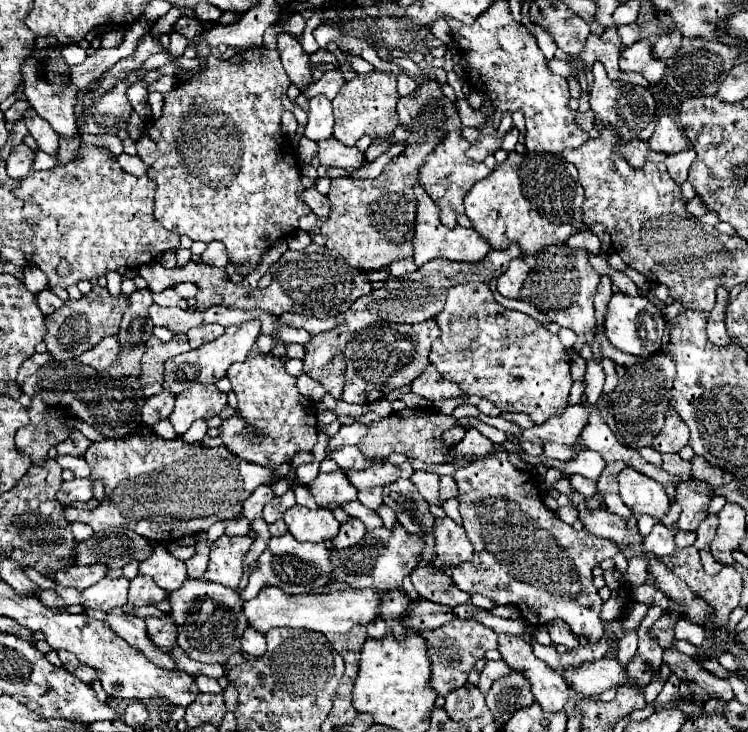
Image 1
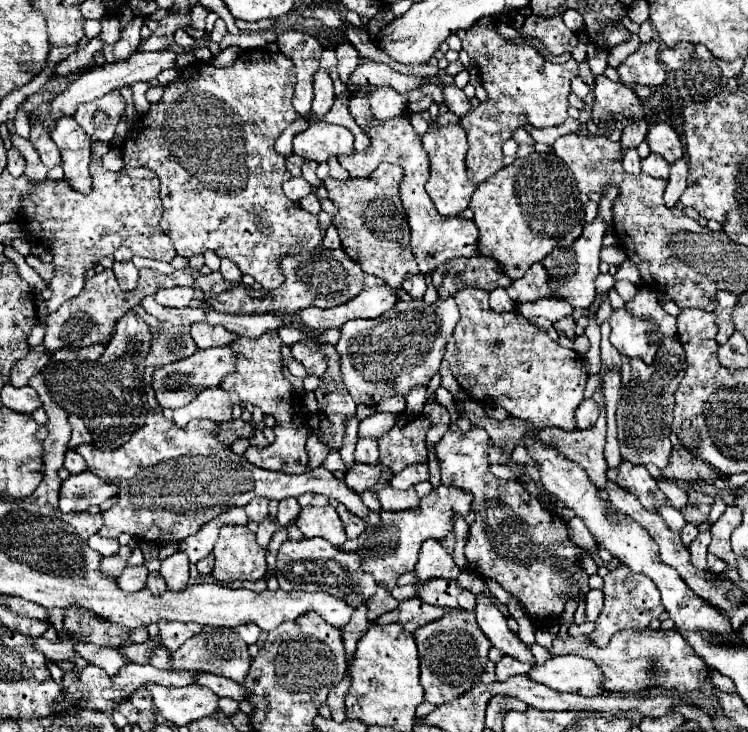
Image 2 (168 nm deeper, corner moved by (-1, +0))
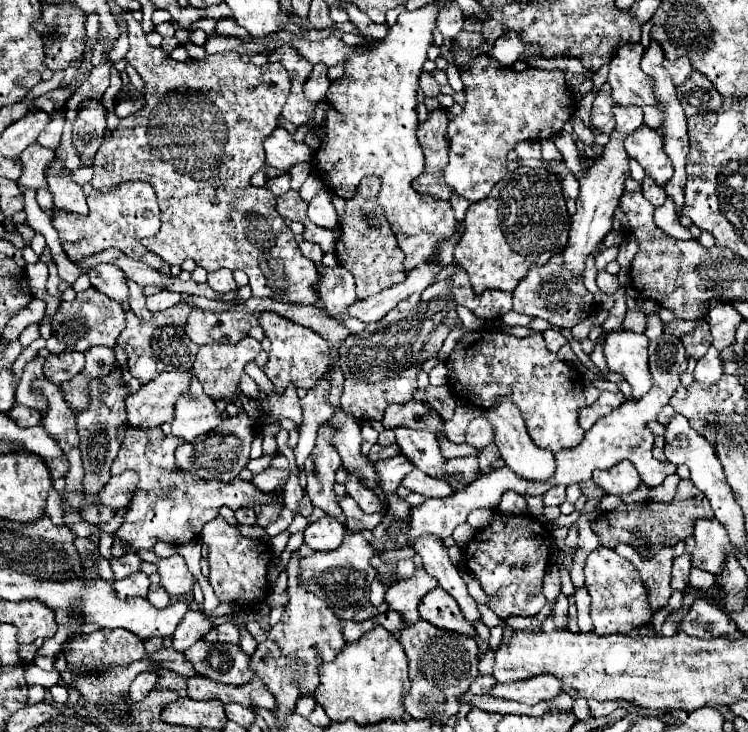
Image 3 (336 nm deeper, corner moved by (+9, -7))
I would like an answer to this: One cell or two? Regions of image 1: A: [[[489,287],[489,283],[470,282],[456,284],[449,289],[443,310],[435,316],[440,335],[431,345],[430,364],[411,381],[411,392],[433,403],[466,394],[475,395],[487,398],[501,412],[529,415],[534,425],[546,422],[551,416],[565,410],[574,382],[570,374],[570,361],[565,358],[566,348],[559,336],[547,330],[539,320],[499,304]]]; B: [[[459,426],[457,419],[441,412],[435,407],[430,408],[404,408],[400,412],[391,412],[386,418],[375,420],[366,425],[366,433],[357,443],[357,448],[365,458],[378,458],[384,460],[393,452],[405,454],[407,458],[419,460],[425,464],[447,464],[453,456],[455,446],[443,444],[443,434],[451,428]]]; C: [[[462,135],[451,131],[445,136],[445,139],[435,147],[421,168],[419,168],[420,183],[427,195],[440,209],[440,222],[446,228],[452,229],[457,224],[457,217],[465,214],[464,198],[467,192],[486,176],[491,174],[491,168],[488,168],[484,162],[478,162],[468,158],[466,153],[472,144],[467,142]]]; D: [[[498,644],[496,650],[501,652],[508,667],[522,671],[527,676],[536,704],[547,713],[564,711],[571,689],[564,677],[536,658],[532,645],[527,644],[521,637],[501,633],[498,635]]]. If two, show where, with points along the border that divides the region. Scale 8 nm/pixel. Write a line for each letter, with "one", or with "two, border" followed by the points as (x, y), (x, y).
A: two, border (430, 362), (445, 380), (453, 382), (464, 394)
B: one
C: one
D: one

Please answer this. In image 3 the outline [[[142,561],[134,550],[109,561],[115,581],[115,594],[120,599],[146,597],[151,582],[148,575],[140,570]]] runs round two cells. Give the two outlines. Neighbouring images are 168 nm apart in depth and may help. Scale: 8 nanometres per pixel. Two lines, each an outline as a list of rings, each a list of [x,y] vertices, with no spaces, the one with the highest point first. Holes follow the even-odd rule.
[[[129,550],[128,553],[120,557],[112,559],[110,566],[113,573],[113,581],[120,581],[128,577],[128,575],[137,574],[140,570],[142,558],[138,557],[137,552]]]
[[[141,570],[137,574],[128,575],[125,579],[114,582],[115,594],[122,600],[128,598],[145,598],[151,582]]]

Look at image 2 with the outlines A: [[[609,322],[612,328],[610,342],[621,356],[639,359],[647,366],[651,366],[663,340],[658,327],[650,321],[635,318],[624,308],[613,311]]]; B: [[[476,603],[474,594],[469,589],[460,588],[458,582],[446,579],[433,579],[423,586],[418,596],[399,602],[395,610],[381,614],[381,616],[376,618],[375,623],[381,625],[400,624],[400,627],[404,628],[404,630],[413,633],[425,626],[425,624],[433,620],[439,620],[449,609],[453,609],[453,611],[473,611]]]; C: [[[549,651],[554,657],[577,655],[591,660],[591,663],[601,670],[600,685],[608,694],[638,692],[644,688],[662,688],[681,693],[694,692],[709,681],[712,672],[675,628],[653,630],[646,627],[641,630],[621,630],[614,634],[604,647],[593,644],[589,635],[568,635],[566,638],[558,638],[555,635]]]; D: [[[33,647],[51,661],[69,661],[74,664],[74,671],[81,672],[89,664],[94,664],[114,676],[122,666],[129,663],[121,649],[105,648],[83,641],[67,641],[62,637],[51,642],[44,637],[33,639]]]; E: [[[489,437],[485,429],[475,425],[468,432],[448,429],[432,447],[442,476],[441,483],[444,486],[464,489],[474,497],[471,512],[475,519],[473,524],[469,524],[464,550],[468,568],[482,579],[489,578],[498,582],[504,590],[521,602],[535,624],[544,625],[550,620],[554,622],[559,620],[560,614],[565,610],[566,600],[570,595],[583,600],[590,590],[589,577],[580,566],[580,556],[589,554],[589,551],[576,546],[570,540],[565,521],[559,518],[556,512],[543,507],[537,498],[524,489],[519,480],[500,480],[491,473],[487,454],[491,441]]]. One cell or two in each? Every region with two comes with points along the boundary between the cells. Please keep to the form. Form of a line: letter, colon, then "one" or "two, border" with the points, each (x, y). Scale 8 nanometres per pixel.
A: one
B: two, border (417, 596), (425, 603), (448, 609)
C: one
D: two, border (75, 641), (74, 649), (89, 663)
E: one

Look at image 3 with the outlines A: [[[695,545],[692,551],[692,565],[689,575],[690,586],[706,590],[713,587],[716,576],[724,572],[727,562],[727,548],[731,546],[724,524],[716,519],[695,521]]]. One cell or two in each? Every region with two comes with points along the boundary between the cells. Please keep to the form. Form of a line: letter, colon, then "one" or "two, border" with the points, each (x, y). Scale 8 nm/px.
A: two, border (693, 567), (698, 566), (717, 575)

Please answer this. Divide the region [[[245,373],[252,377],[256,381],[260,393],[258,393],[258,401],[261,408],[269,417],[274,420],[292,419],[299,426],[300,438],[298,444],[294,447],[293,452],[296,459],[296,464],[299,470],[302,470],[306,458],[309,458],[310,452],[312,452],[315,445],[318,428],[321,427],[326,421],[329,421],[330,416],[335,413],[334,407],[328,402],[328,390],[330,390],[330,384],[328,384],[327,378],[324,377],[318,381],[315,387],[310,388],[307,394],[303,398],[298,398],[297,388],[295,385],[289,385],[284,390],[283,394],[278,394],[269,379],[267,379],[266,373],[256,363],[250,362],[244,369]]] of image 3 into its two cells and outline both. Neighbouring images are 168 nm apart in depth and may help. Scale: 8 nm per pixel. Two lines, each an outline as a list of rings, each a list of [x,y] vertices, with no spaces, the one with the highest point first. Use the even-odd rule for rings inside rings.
[[[250,362],[244,369],[245,373],[256,381],[260,393],[258,401],[261,408],[274,420],[292,419],[298,426],[303,420],[303,411],[300,407],[297,388],[289,385],[283,394],[278,394],[266,373],[256,363]]]
[[[324,377],[315,387],[310,388],[303,398],[299,399],[303,420],[299,426],[298,444],[293,448],[299,470],[302,470],[306,458],[309,458],[313,450],[318,428],[329,421],[330,416],[335,413],[334,407],[328,402],[328,390],[330,390],[330,384]]]

